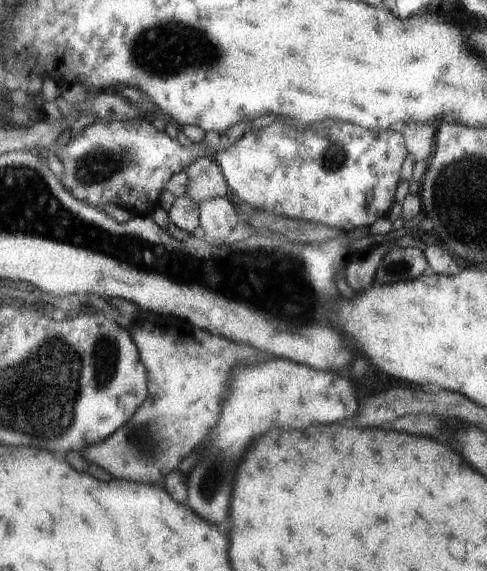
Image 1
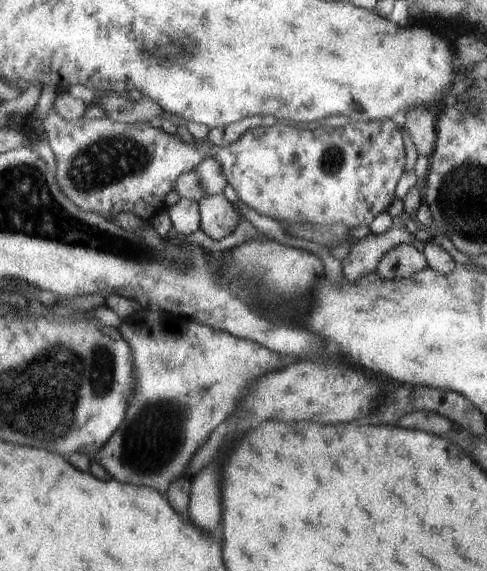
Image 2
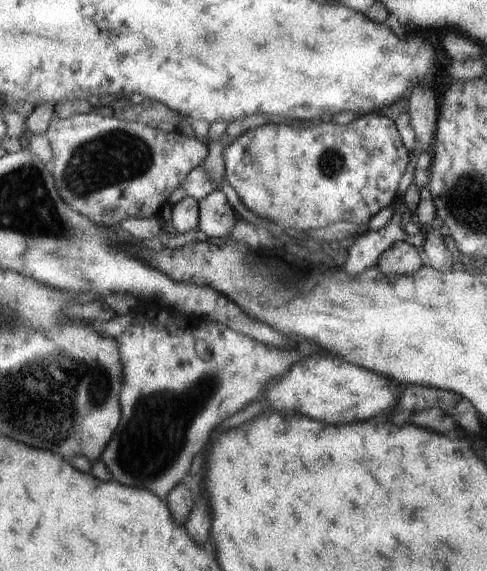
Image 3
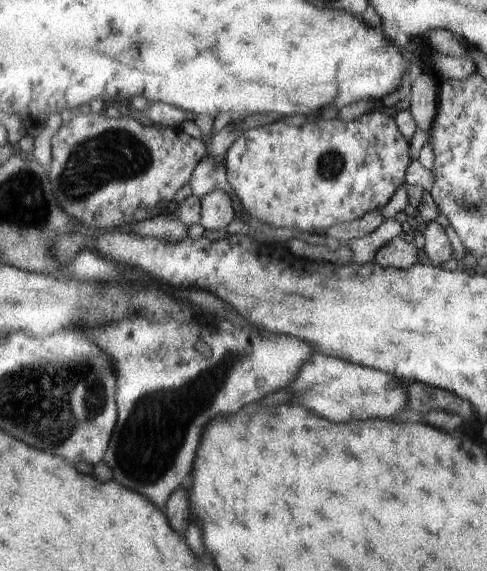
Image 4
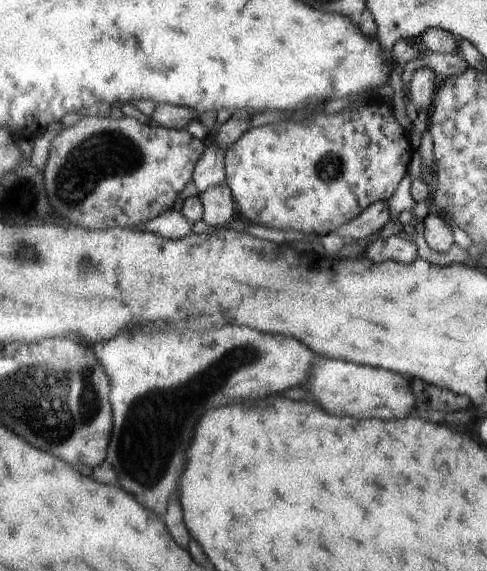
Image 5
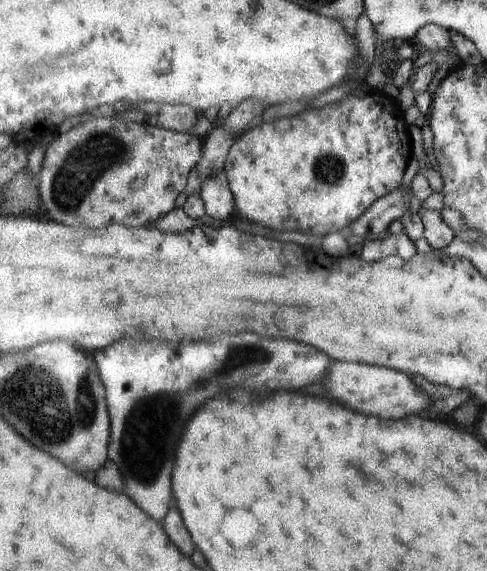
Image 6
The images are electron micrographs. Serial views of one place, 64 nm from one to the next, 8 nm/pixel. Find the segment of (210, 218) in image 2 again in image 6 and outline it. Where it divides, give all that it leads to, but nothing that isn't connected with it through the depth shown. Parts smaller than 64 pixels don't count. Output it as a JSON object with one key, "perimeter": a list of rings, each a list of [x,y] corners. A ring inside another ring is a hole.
{"perimeter":[[[224,168],[204,180],[200,194],[205,201],[208,215],[215,220],[225,222],[235,212],[236,200]]]}

